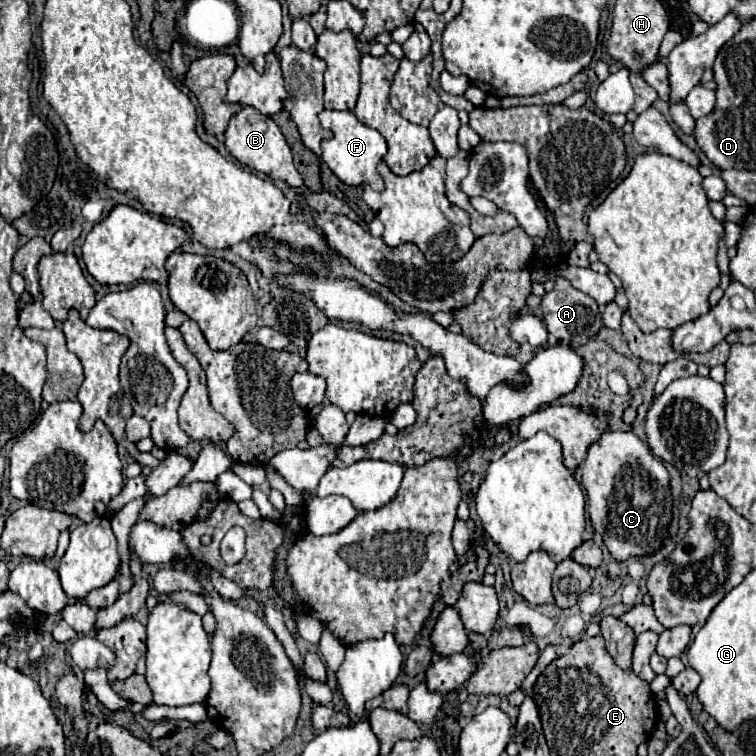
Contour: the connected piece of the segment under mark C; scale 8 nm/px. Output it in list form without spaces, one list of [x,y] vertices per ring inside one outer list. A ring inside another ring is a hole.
[[[604,431],[598,441],[588,447],[588,457],[580,465],[582,483],[588,495],[588,513],[596,533],[602,535],[604,545],[616,561],[628,561],[630,557],[654,555],[662,549],[664,541],[670,537],[672,525],[672,489],[666,465],[652,455],[652,451],[632,433],[632,431]]]

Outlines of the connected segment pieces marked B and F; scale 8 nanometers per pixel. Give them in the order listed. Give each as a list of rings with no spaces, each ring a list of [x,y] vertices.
[[[244,107],[240,113],[236,113],[230,119],[224,145],[232,157],[236,157],[240,163],[252,167],[254,171],[262,171],[272,179],[280,179],[292,189],[300,189],[304,185],[302,175],[298,173],[298,169],[292,163],[292,151],[290,151],[284,135],[282,135],[282,131],[278,129],[278,125],[268,115],[262,115],[258,109]]]
[[[322,111],[320,123],[324,129],[330,129],[334,133],[332,139],[322,143],[322,161],[330,167],[330,171],[344,181],[346,185],[376,185],[380,181],[380,175],[376,171],[376,165],[386,155],[386,141],[376,131],[366,127],[356,119],[352,111]]]

